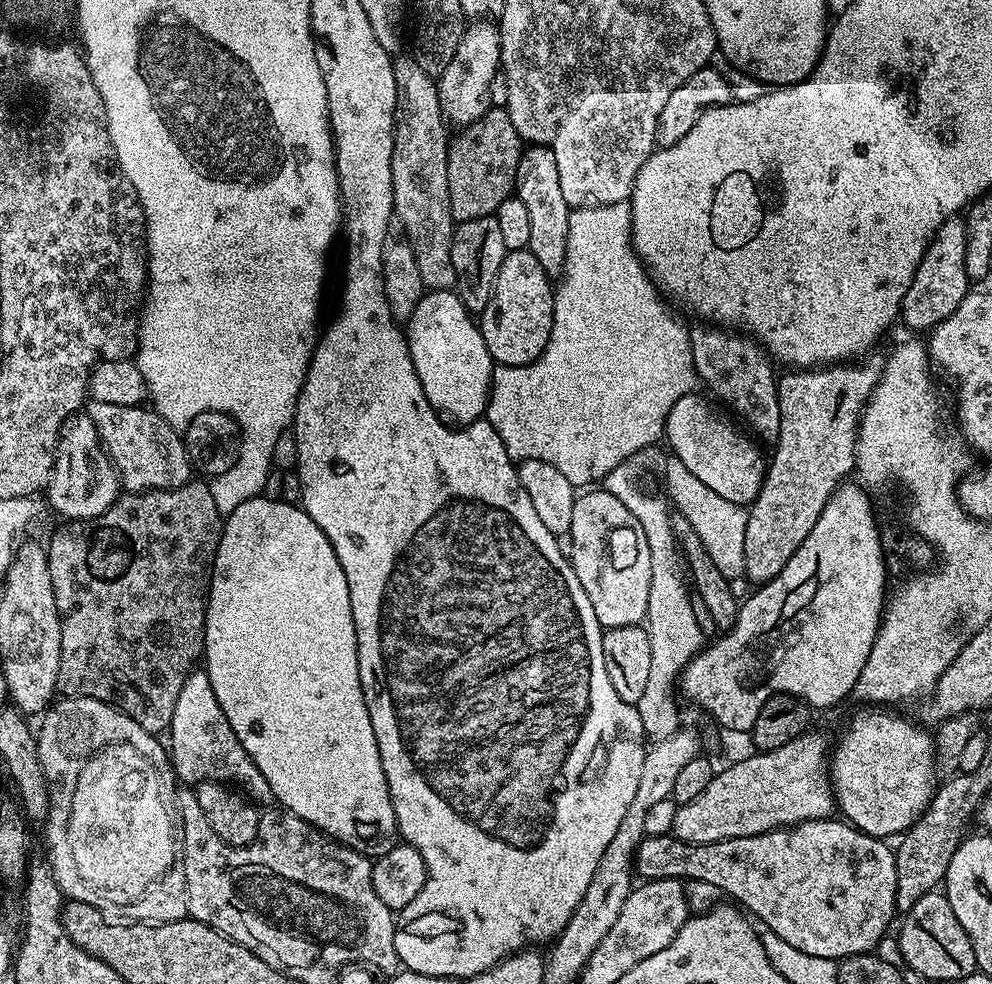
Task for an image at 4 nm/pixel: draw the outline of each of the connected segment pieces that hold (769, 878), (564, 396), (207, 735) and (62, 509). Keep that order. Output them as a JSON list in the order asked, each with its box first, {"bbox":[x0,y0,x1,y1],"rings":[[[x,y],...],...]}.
[{"bbox":[634,818,897,962],"rings":[[[840,818],[807,820],[804,824],[793,824],[791,828],[776,828],[766,834],[719,840],[713,844],[688,844],[685,840],[677,840],[675,835],[672,834],[667,836],[645,836],[636,850],[634,872],[644,882],[650,880],[678,880],[681,882],[701,880],[702,883],[709,884],[710,887],[717,888],[718,891],[725,892],[728,896],[733,896],[737,900],[733,901],[745,913],[751,914],[757,921],[760,919],[767,931],[778,934],[778,938],[783,938],[785,942],[790,942],[790,946],[795,946],[797,950],[802,950],[802,954],[814,954],[818,958],[830,958],[839,962],[848,956],[871,953],[889,931],[888,923],[891,922],[892,916],[895,917],[897,915],[896,854],[891,847],[887,848],[884,844],[887,843],[883,839],[868,836],[865,832],[858,831],[857,828],[852,827],[851,824]]]},{"bbox":[486,203,698,490],"rings":[[[623,203],[594,206],[593,208],[573,208],[570,214],[570,230],[566,238],[566,262],[554,288],[552,329],[550,338],[546,342],[546,350],[542,350],[538,359],[529,364],[522,366],[496,364],[492,369],[492,386],[488,389],[486,418],[494,426],[494,430],[498,430],[498,438],[502,438],[509,458],[514,462],[522,460],[550,462],[558,466],[560,473],[572,483],[573,488],[584,490],[595,485],[592,484],[595,480],[596,483],[602,482],[606,474],[610,474],[610,470],[614,470],[618,465],[627,464],[629,460],[639,457],[643,448],[648,448],[651,444],[658,443],[659,440],[661,443],[666,436],[668,415],[670,410],[674,410],[674,402],[678,402],[678,398],[683,396],[693,395],[695,388],[692,387],[697,387],[698,384],[689,329],[687,327],[684,329],[672,317],[671,310],[673,311],[662,299],[661,293],[653,284],[652,277],[649,276],[647,268],[640,261],[632,245],[631,207]]]},{"bbox":[171,670,273,806],"rings":[[[193,670],[186,682],[182,682],[178,703],[174,705],[171,736],[172,768],[181,785],[195,786],[207,780],[216,780],[243,792],[257,806],[273,803],[270,782],[266,782],[262,770],[254,766],[250,754],[246,754],[242,742],[238,742],[238,734],[234,734],[226,714],[222,714],[222,706],[218,706],[218,698],[214,698],[214,686],[210,686],[207,671]]]},{"bbox":[46,414,121,522],"rings":[[[87,414],[77,415],[63,429],[60,441],[56,444],[56,461],[46,489],[46,497],[52,503],[53,510],[65,516],[68,522],[92,520],[103,514],[121,492],[118,473],[104,451],[94,422]]]}]

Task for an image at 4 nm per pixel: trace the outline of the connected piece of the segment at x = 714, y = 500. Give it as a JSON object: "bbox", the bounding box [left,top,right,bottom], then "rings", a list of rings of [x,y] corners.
{"bbox":[664,455,748,582],"rings":[[[669,455],[667,459],[664,464],[664,484],[668,487],[666,496],[671,507],[680,512],[682,518],[687,518],[690,526],[694,526],[698,538],[702,538],[702,546],[706,548],[706,554],[710,554],[714,566],[718,566],[722,578],[726,578],[729,582],[736,582],[736,579],[744,576],[748,508],[714,494],[710,486],[698,482],[698,478],[694,478],[694,474],[690,474],[686,466],[682,466],[677,456]]]}

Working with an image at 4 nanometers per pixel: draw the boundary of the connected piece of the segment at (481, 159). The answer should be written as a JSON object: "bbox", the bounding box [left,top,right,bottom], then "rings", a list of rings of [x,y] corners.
{"bbox":[448,106,522,221],"rings":[[[492,106],[480,120],[467,125],[451,137],[448,146],[448,185],[450,186],[450,210],[453,221],[473,220],[491,216],[502,206],[507,196],[513,195],[518,174],[518,162],[522,151],[522,141],[514,122],[510,122],[507,107]]]}

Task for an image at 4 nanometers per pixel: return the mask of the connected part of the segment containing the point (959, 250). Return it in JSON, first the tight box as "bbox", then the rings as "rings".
{"bbox":[899,214,970,334],"rings":[[[957,214],[944,220],[928,243],[928,249],[914,274],[914,282],[910,282],[910,290],[906,290],[906,298],[900,307],[899,319],[902,324],[904,320],[906,327],[927,334],[938,326],[938,322],[950,318],[950,314],[958,310],[958,302],[962,302],[962,298],[966,298],[970,291],[965,262],[966,226],[963,215]]]}

